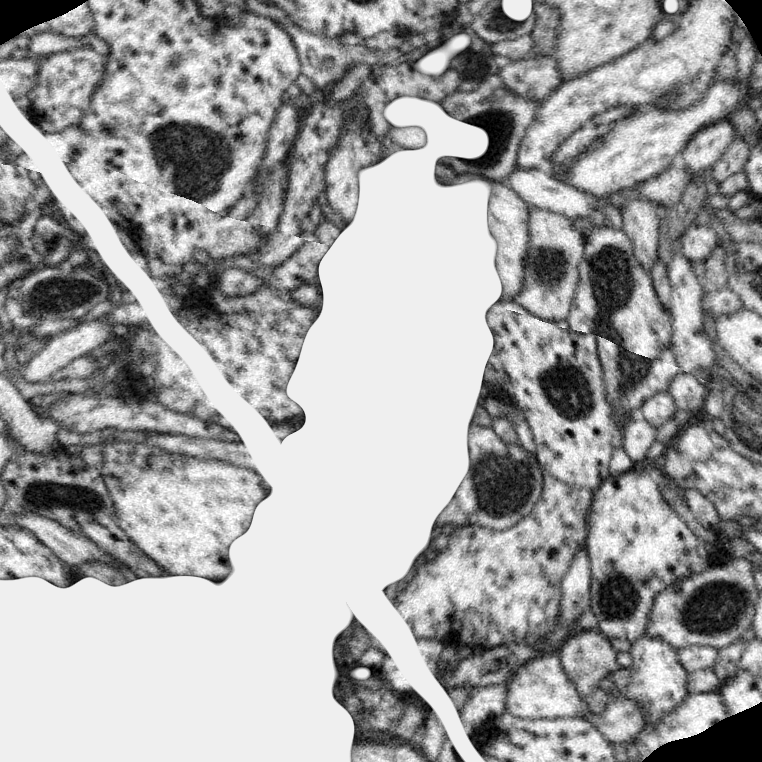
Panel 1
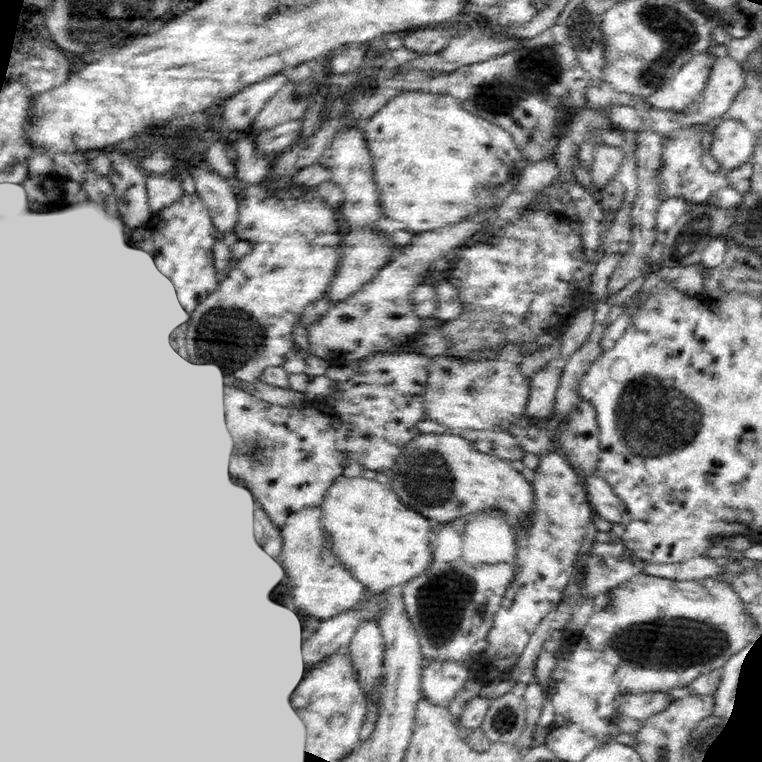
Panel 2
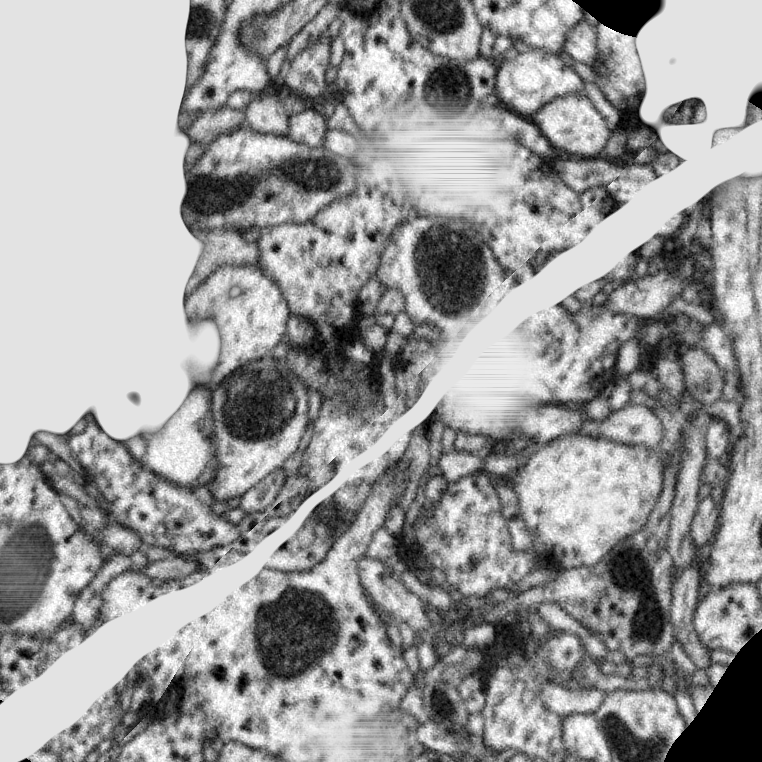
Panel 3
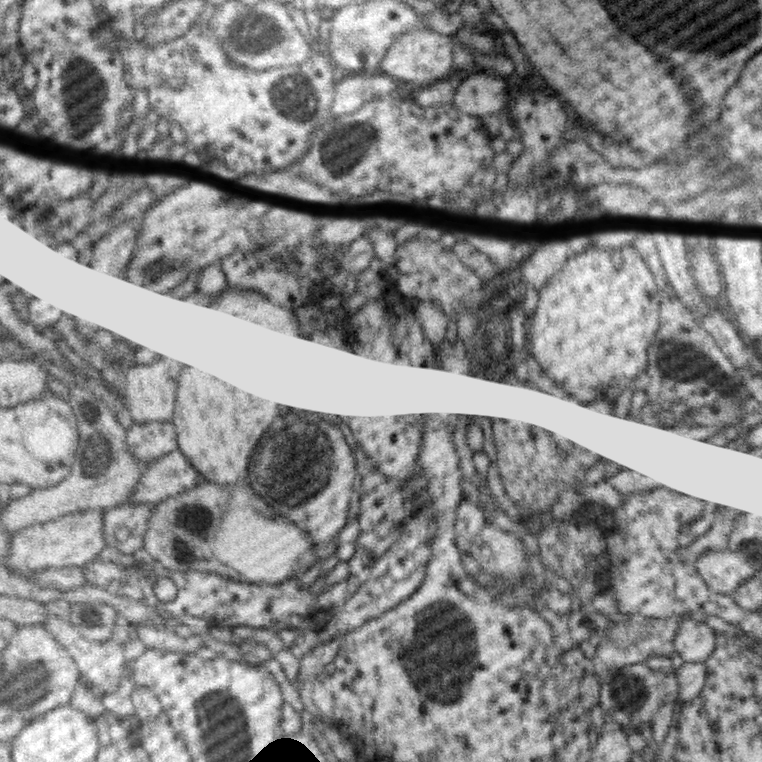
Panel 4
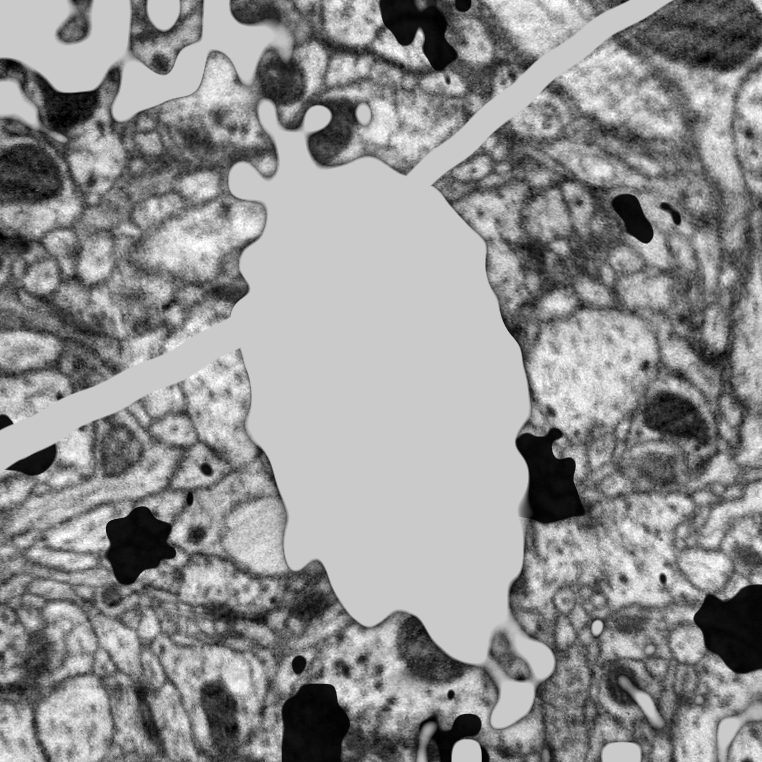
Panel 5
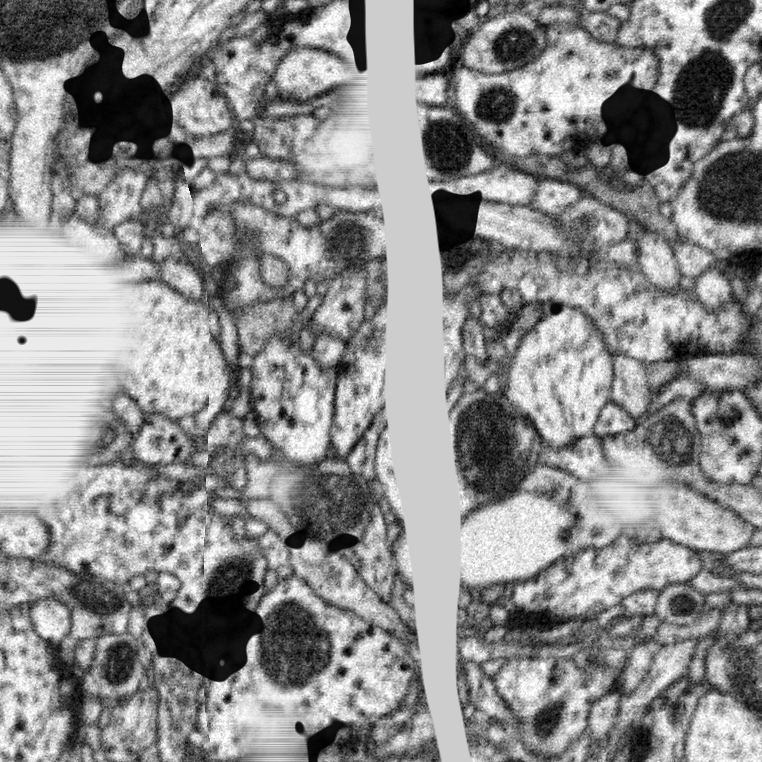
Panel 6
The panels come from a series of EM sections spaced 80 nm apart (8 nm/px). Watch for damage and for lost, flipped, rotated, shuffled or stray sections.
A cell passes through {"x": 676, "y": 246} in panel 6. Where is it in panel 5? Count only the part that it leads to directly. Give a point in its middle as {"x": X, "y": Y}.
{"x": 63, "y": 243}

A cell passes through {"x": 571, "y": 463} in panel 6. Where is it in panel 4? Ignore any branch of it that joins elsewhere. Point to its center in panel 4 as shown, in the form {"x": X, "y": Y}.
{"x": 174, "y": 475}

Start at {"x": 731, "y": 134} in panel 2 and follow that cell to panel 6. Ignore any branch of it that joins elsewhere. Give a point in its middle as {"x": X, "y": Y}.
{"x": 51, "y": 619}

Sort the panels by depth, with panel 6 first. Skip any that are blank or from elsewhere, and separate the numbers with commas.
6, 5, 4, 3, 2, 1

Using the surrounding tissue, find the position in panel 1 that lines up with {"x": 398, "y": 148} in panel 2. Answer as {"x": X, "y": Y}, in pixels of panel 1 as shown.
{"x": 216, "y": 543}

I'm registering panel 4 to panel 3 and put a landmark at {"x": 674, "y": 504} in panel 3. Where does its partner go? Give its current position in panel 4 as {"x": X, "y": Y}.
{"x": 677, "y": 287}

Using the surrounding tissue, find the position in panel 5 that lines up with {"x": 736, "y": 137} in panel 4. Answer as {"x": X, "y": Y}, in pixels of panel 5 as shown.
{"x": 750, "y": 154}

